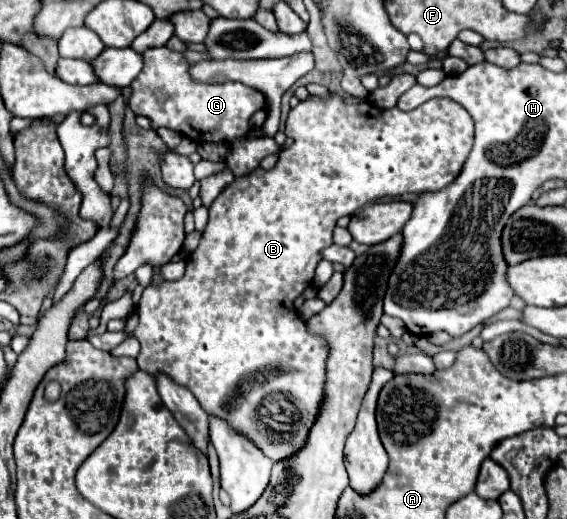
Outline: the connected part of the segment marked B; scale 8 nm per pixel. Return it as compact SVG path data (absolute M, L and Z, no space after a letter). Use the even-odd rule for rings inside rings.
M330 92L328 98L308 96L296 108L292 108L288 114L288 120L286 120L286 132L294 138L294 144L280 154L280 160L272 170L268 170L268 172L254 170L248 176L236 178L214 200L214 204L210 206L210 220L202 234L200 246L186 260L186 274L176 282L162 282L156 286L148 286L144 290L142 300L140 300L140 320L134 330L134 336L138 338L138 342L142 346L140 354L138 354L140 370L144 370L152 376L162 372L162 374L170 376L176 384L186 386L194 394L194 398L200 402L200 406L204 408L206 414L224 418L234 430L238 430L238 434L244 434L248 440L256 442L260 446L260 450L264 450L264 456L268 456L272 462L282 462L284 458L290 458L296 450L300 450L300 446L304 444L304 438L308 438L308 430L312 428L312 422L316 422L320 402L324 400L324 374L326 374L326 360L328 360L328 342L324 336L316 336L316 334L308 332L304 320L298 318L294 300L312 284L314 270L316 270L318 262L322 260L322 250L332 246L332 230L336 226L336 220L346 214L354 214L358 208L368 204L368 200L374 202L376 198L384 198L384 196L394 198L404 192L422 194L422 192L434 192L434 190L446 188L456 178L456 174L460 172L460 168L464 166L464 160L468 158L468 154L472 150L474 122L470 118L470 114L458 102L452 102L450 98L434 98L422 106L418 106L412 112L402 112L400 108L384 110L370 102L346 104L340 94ZM266 368L278 368L278 374L266 376L266 382L262 382L262 384L252 380L252 390L242 394L240 392L242 380L252 378L254 374L264 372ZM232 398L238 398L238 404L232 406L230 404Z

